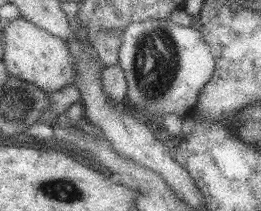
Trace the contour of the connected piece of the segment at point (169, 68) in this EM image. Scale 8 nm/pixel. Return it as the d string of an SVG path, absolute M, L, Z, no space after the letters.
M146 18L130 22L119 38L117 64L123 69L127 83L128 107L146 109L152 117L176 114L187 118L188 109L196 103L196 93L210 79L215 68L214 56L198 29L176 25L169 19Z

